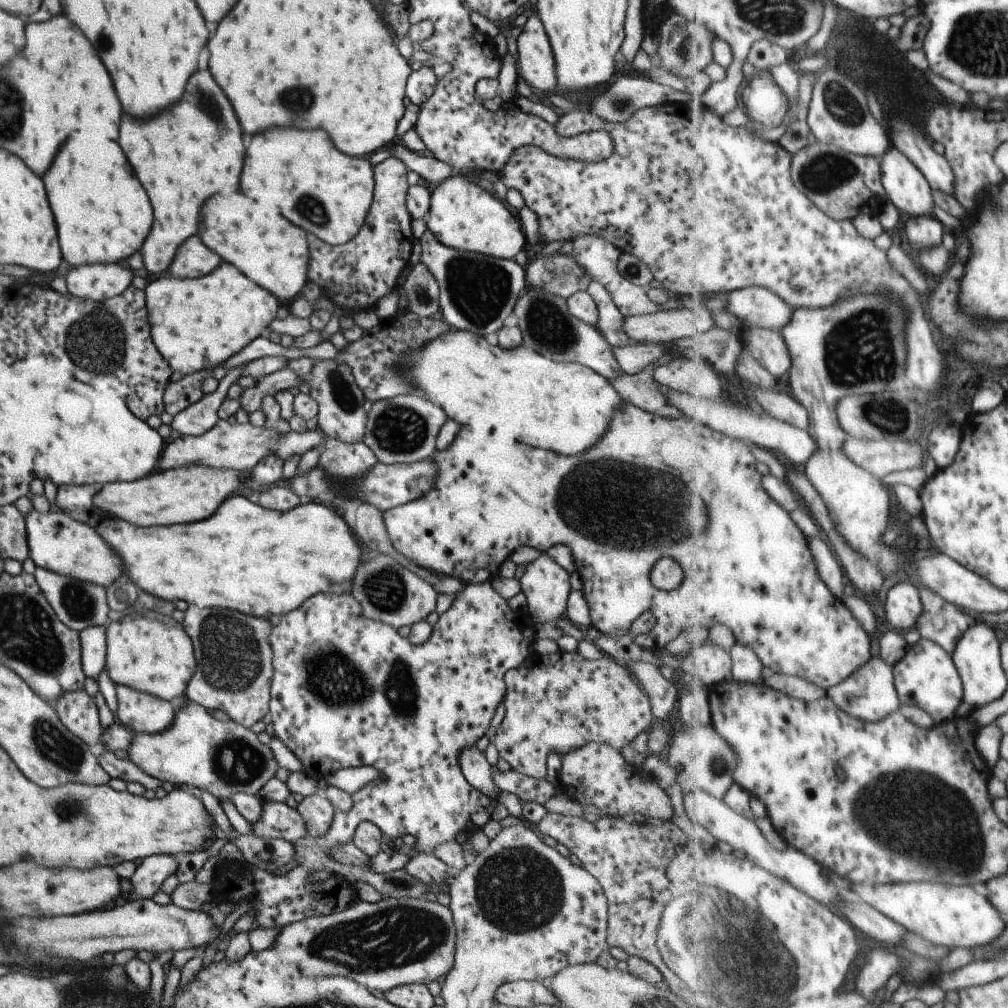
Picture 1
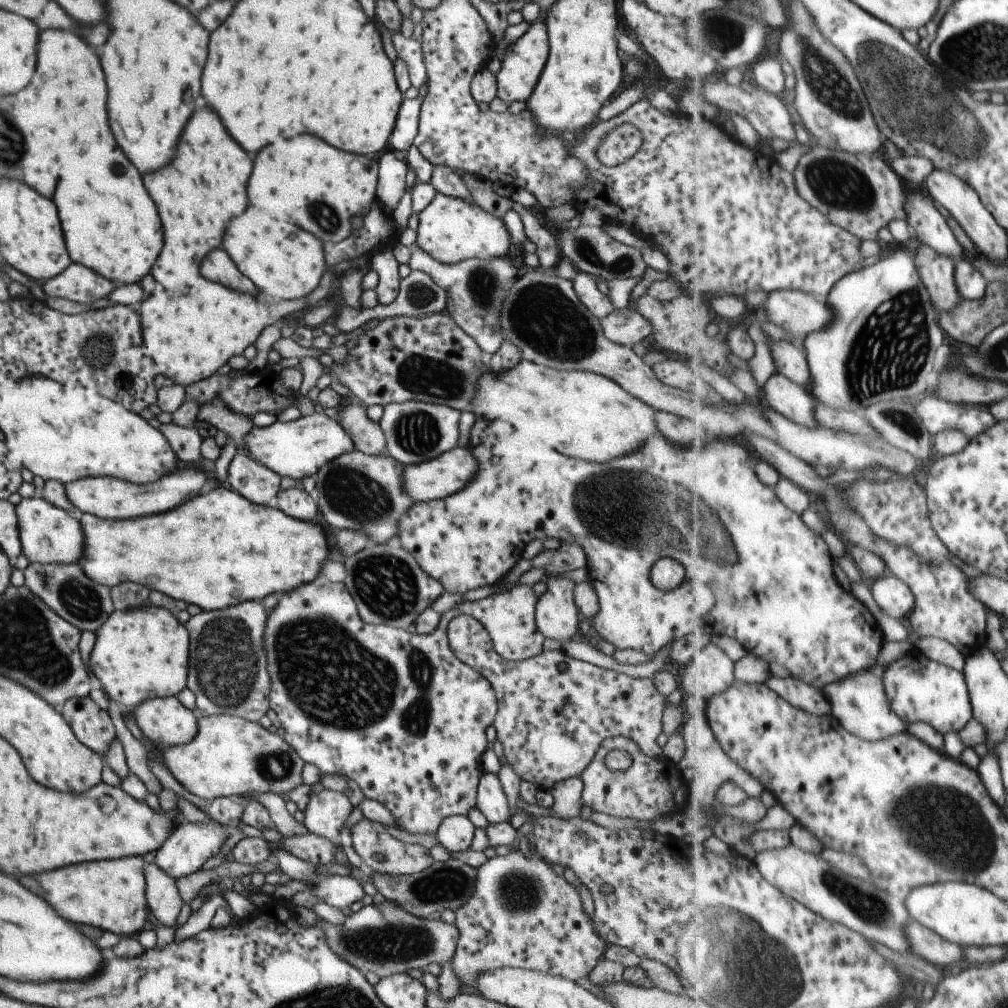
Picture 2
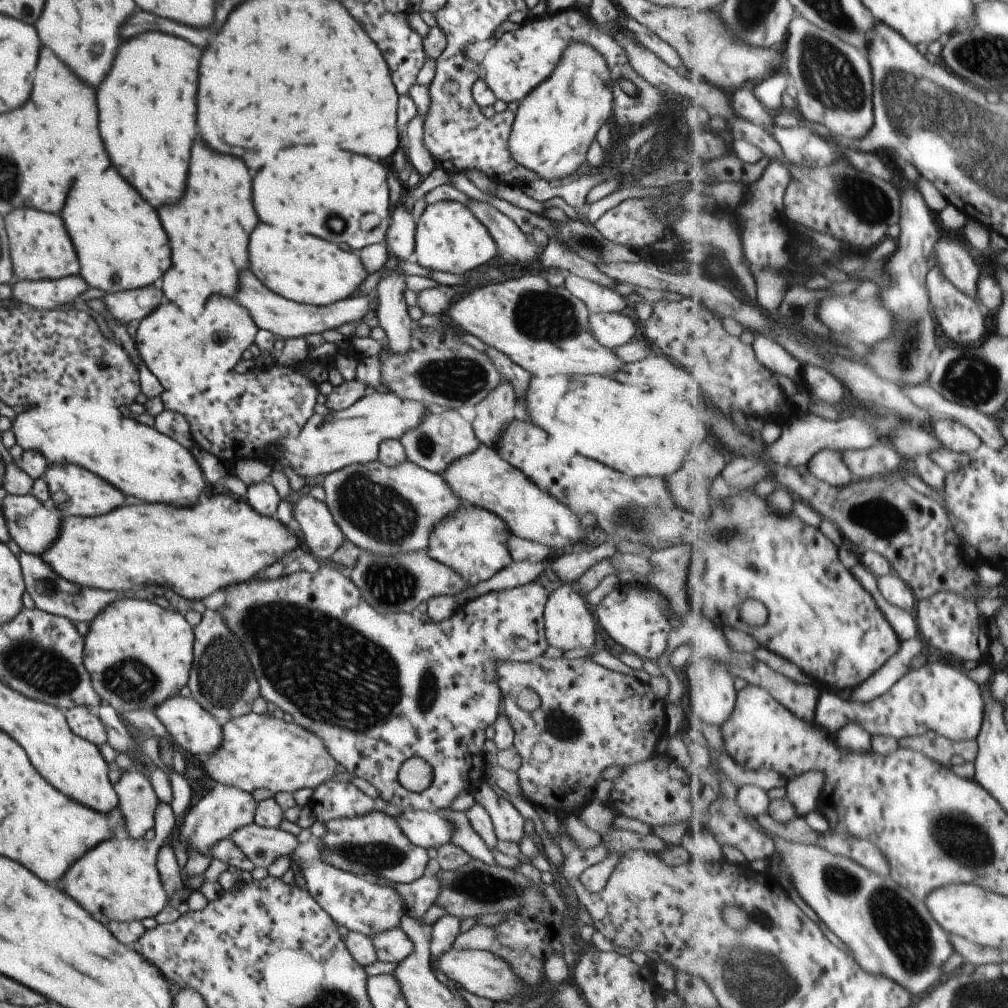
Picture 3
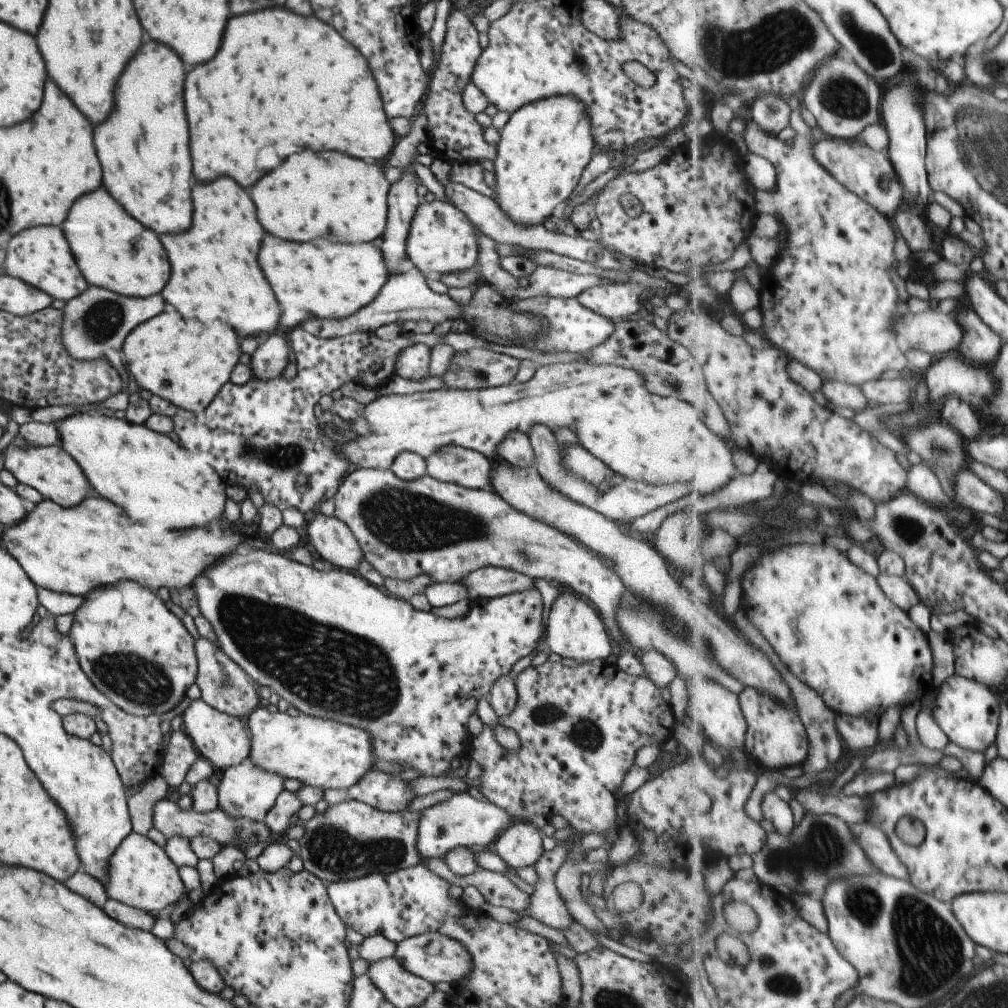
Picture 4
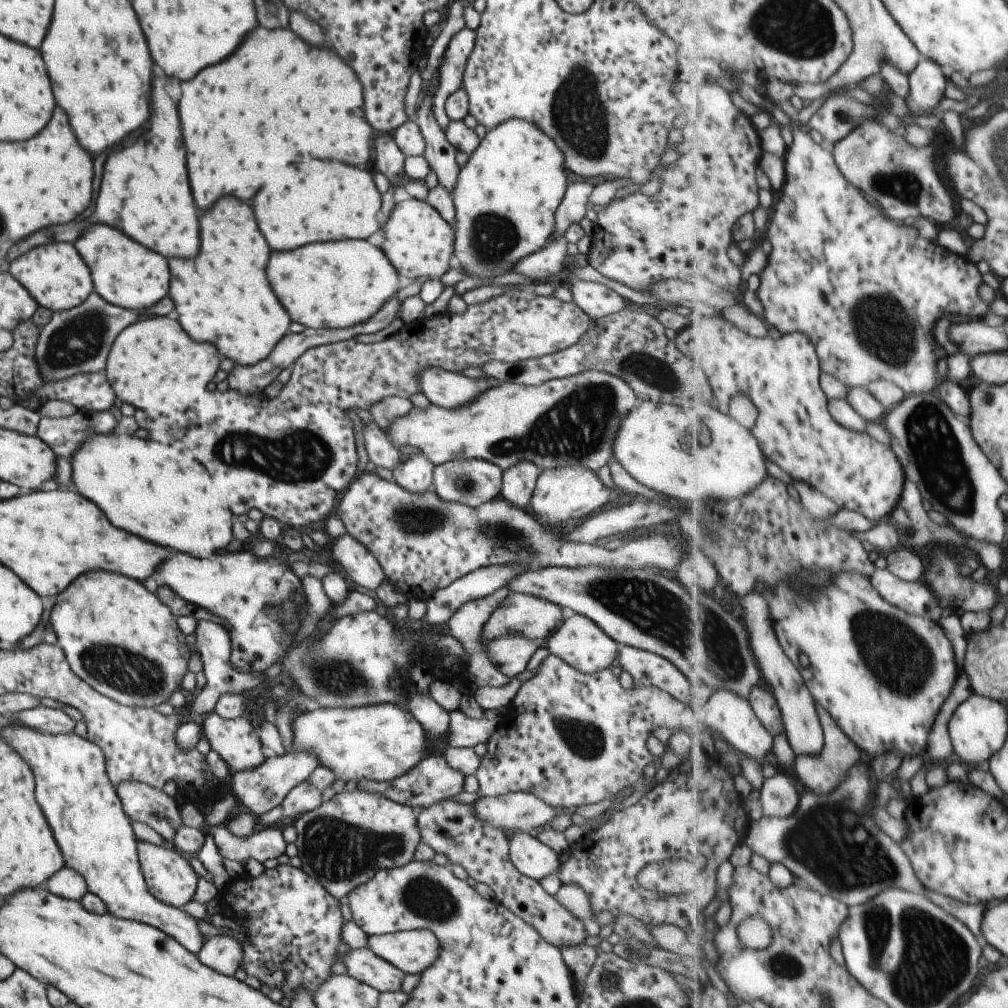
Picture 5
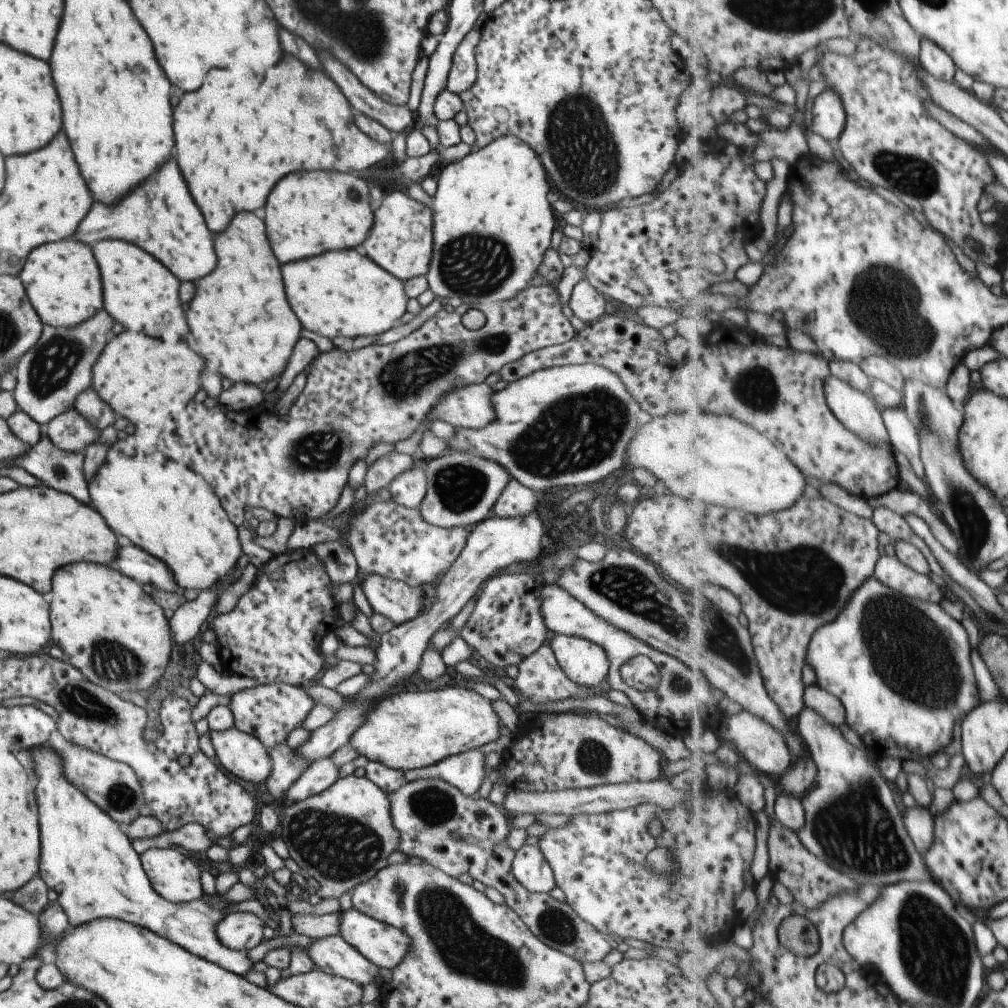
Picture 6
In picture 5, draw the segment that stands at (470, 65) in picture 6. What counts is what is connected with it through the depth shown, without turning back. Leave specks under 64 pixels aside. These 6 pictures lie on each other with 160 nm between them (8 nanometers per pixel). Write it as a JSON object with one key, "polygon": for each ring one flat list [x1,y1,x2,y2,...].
{"polygon":[[463,27,448,40,444,49,444,59,430,98,431,114,439,119,438,125,443,132,450,123,443,118,443,104,447,96,461,86,464,64,473,50,474,40,474,30]]}

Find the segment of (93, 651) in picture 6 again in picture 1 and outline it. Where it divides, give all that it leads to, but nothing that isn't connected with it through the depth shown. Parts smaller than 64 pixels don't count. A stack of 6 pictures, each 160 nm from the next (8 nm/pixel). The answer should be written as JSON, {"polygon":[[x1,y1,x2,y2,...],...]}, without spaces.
{"polygon":[[131,613,111,622,104,635,104,667,111,682,164,701,183,696,195,670,195,659,191,639,179,624,171,618,159,618,159,614]]}

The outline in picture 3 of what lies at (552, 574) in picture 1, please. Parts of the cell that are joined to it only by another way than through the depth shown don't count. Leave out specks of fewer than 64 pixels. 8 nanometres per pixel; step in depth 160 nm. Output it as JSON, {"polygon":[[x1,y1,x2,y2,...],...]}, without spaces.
{"polygon":[[562,585,546,598,542,612,542,627,548,646,561,649,563,652,574,648,593,648,595,624,587,610,586,601,581,599,570,585]]}

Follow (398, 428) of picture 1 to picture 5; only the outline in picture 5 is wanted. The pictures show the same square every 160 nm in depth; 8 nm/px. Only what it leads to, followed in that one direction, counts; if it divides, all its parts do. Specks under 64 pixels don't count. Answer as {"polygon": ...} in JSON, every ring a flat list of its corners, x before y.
{"polygon":[[483,459,452,460,434,465,431,488,441,500,476,507,499,494,501,475,502,470,495,463]]}

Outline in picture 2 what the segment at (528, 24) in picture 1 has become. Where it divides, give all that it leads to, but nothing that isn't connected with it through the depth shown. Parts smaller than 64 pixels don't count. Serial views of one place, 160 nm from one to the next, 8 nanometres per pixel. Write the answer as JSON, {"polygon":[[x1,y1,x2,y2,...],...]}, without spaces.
{"polygon":[[532,22,527,32,520,38,513,40,507,50,503,50,500,58,500,69,493,74,495,76,496,97,507,106,512,102,523,102,529,98,533,91,539,74,545,67,549,54,549,42,547,41,547,28,545,22]]}

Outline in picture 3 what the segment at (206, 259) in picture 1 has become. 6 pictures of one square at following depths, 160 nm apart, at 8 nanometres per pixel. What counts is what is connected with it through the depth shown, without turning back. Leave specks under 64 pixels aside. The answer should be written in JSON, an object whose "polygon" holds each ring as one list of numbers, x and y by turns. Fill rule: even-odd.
{"polygon":[[243,272,239,274,241,278,241,286,239,286,239,294,237,302,247,308,247,312,251,315,252,321,258,329,265,329,272,333,277,339,290,339,293,337,306,337,311,335,319,335,324,330,335,329,344,322,351,320,359,320,359,318,371,318,375,316,378,298,375,291,369,292,365,296,341,299,328,305,308,305,305,303,296,303,286,298,275,296,273,292,265,290,261,286,261,282,251,274,251,272],[377,298,377,303,373,299],[372,310,372,311,371,311]]}

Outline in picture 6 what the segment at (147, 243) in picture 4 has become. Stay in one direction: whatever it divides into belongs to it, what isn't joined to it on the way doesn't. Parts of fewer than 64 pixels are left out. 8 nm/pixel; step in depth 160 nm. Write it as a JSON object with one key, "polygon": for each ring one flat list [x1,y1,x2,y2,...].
{"polygon":[[121,240,95,242,91,252,101,274,102,307,114,322,121,324,125,331,148,337,165,337,163,332,171,330,179,338,185,338,187,326,177,302,179,282,163,264,159,264,153,256,139,250,137,246]]}

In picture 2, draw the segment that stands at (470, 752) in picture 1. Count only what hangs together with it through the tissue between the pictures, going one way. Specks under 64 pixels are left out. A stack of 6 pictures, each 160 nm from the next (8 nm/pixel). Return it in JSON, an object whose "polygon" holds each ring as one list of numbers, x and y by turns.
{"polygon":[[482,773,476,787,476,808,489,824,510,822,515,814,508,806,496,775]]}

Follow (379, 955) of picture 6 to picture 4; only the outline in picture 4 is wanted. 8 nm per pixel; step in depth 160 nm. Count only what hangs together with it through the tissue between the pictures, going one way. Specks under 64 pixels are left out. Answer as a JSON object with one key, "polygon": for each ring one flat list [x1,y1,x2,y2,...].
{"polygon":[[431,931,430,933,419,933,412,937,400,940,395,943,396,947,392,957,405,967,411,974,425,979,432,985,436,982,457,983,464,977,467,977,472,971,472,958,469,956,467,949,464,949,460,942,452,938,445,937]]}

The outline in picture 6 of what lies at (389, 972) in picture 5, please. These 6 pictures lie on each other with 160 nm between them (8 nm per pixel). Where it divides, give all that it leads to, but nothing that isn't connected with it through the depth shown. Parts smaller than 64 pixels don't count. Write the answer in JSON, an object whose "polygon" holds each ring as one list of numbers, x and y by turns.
{"polygon":[[339,936,315,939,310,946,301,947,308,950,307,956,315,962,317,970,343,977,360,985,374,982,379,974,379,967,362,957,347,941]]}

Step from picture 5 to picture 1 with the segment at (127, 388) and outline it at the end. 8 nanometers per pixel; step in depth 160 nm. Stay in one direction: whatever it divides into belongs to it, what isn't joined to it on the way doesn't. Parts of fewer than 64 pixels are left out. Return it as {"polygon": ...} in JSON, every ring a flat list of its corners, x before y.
{"polygon":[[227,262,193,280,161,276,145,287,144,299,150,335,159,356,172,372,183,376,217,366,239,352,260,336,279,308,274,295,237,274]]}

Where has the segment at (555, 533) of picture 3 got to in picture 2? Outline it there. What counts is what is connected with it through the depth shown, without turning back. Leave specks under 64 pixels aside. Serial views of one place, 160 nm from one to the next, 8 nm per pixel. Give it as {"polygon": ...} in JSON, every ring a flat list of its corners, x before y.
{"polygon":[[455,448,444,452,431,460,402,466,402,481,400,486,402,491,415,502,432,501,440,499,465,486,465,482,469,482,471,477,476,473,476,462,471,453,465,448]]}

